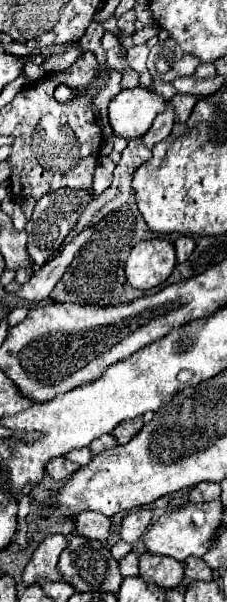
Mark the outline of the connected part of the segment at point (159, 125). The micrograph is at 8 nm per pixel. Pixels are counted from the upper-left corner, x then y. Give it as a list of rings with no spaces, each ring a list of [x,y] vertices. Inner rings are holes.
[[[167,103],[167,109],[161,113],[161,115],[157,115],[155,117],[155,121],[153,121],[153,127],[145,133],[145,141],[147,141],[147,145],[151,145],[151,149],[153,149],[153,145],[157,145],[159,141],[163,141],[165,137],[169,137],[169,133],[171,133],[171,129],[173,129],[173,123],[175,123],[175,113],[173,113],[173,107],[171,107],[171,103]]]

